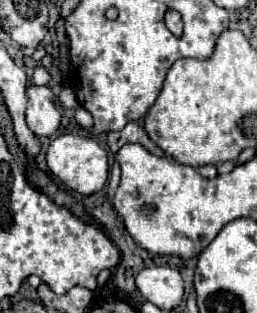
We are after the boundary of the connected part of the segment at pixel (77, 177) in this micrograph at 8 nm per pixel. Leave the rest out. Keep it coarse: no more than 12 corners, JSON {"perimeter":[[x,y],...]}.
{"perimeter":[[56,137],[48,169],[82,195],[108,181],[108,153],[94,139]]}

